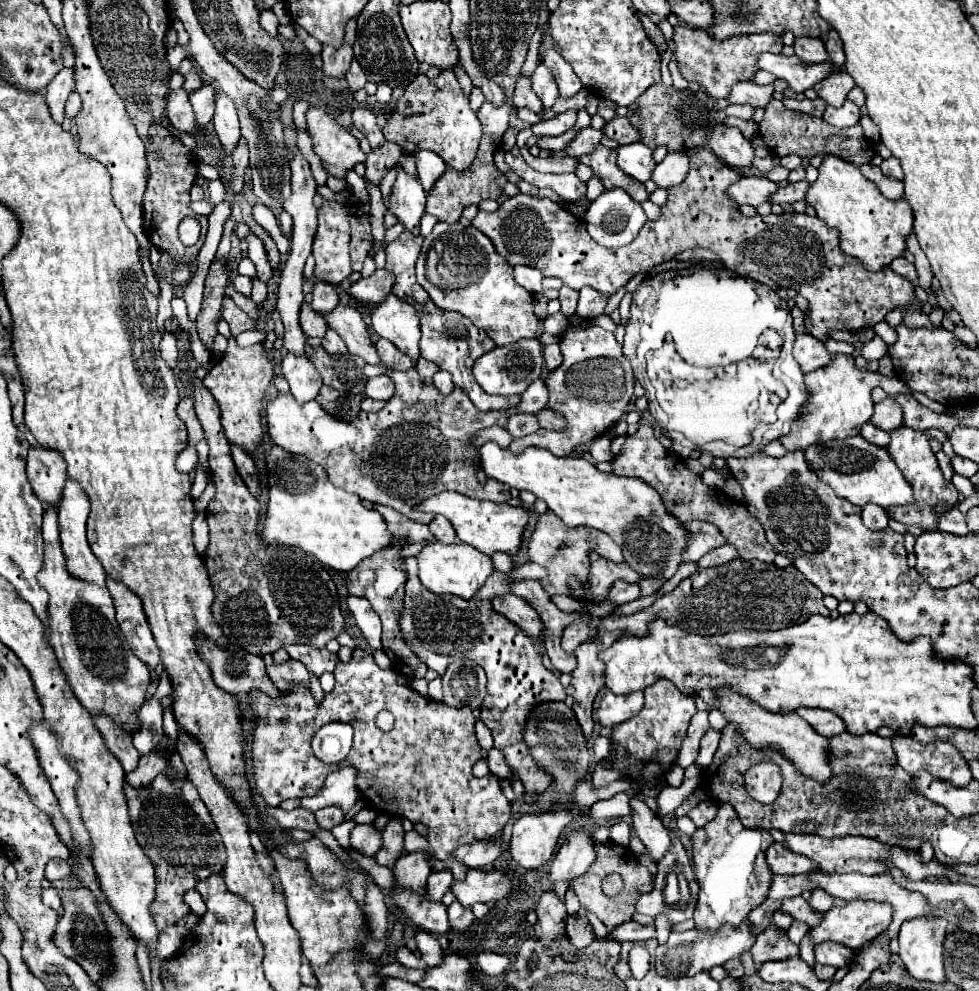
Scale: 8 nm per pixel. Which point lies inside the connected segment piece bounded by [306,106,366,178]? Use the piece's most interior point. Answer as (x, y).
(339, 150)

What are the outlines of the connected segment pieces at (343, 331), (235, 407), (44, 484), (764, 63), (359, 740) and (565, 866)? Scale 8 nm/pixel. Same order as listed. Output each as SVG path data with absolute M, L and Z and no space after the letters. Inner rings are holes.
M340 304L334 314L328 314L326 316L328 320L328 326L338 330L340 338L346 342L348 346L348 352L354 354L354 356L360 356L362 360L366 360L368 364L374 364L374 366L382 366L386 370L386 374L390 374L390 366L382 362L380 354L376 352L372 340L370 340L370 334L368 334L368 328L362 320L362 314L360 310L352 308L352 306L344 306Z
M228 340L228 348L224 356L202 380L222 410L222 428L228 440L242 446L246 452L252 452L254 444L258 444L264 436L260 410L262 410L264 394L270 388L270 382L274 376L276 376L274 366L260 342L248 348L240 348L236 340Z
M30 446L26 472L40 502L46 502L46 506L56 506L66 482L66 462L62 454L44 446Z
M764 52L758 56L756 60L760 70L766 70L770 74L774 74L776 78L782 78L788 82L788 86L794 92L804 92L808 88L812 88L818 80L822 80L832 68L832 62L824 62L824 64L804 64L800 58L796 56L784 56L784 54L770 54Z
M360 648L354 650L350 662L338 662L338 664L336 664L334 676L336 676L336 686L334 686L334 690L332 690L330 694L326 694L326 696L322 698L322 702L316 702L316 698L312 696L310 688L306 688L306 686L302 686L302 684L290 684L290 688L288 688L286 692L280 692L278 698L270 698L268 694L264 694L262 690L256 690L256 688L246 694L246 696L248 696L248 706L250 706L252 714L256 716L256 720L254 720L254 734L252 734L252 766L254 766L254 768L252 768L252 778L254 778L254 788L256 788L256 792L266 800L266 804L278 806L282 800L288 800L288 798L304 798L304 796L314 796L314 794L318 794L318 792L322 790L324 780L326 780L328 774L332 774L334 770L340 770L340 768L344 768L344 766L352 766L352 768L358 770L356 788L358 788L358 792L360 792L362 802L364 802L368 808L374 808L374 810L378 810L378 812L384 812L384 814L390 814L390 816L398 816L398 818L408 818L412 824L416 824L416 822L426 824L426 826L428 826L428 840L432 842L432 844L430 844L430 852L432 852L432 854L438 854L442 860L446 860L446 866L450 868L450 872L454 874L454 878L462 878L462 874L466 872L466 866L458 866L458 862L450 862L450 854L454 852L454 848L458 848L460 844L484 842L484 840L500 834L502 828L504 828L504 824L506 824L508 818L510 818L510 812L512 812L512 804L510 804L510 802L506 800L506 796L502 794L500 782L496 782L496 776L494 776L494 774L488 774L488 776L484 776L484 778L474 778L474 776L472 776L472 766L480 760L480 746L478 746L476 734L474 734L474 722L476 722L476 718L474 718L472 710L470 710L468 706L464 706L464 708L450 708L450 706L446 706L446 704L438 704L438 702L434 702L434 700L428 698L428 696L420 696L420 694L418 694L416 690L412 690L410 686L398 684L398 674L394 674L394 670L390 670L390 668L388 668L388 670L382 670L382 668L374 662L372 654L366 654L366 652L360 650ZM382 710L392 712L394 718L396 718L396 724L394 724L394 728L392 728L390 732L382 732L382 730L376 726L376 714L382 712ZM326 722L348 722L348 724L354 726L354 744L352 744L352 750L350 750L350 754L348 754L342 762L338 762L338 764L326 764L326 762L318 760L318 758L314 756L314 752L312 752L312 746L310 746L312 736L314 736Z
M570 832L566 842L560 846L552 860L550 882L574 880L582 876L594 862L596 854L592 848L592 838L586 832Z

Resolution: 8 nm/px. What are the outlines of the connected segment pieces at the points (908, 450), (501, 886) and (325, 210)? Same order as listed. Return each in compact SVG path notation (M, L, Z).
M900 426L898 430L892 432L892 442L890 442L888 448L890 448L890 456L894 458L898 468L904 472L906 480L912 484L914 496L916 496L914 506L902 506L902 508L896 506L894 510L888 512L888 516L898 520L898 522L904 522L908 526L920 526L924 530L934 530L936 520L938 520L938 514L934 512L934 506L942 500L956 506L958 504L958 490L954 488L952 482L944 480L944 476L940 472L940 466L936 462L936 456L930 450L930 444L928 444L928 438L926 438L924 432L914 432L906 426Z
M468 870L464 880L452 880L450 884L450 892L462 906L502 900L510 888L512 882L498 870Z
M324 200L322 208L318 210L318 232L314 236L314 250L312 250L312 256L316 260L314 276L318 280L330 282L334 286L338 286L344 278L348 278L352 274L352 266L350 266L350 214L352 214L352 206L344 204L344 202L336 202L336 200Z

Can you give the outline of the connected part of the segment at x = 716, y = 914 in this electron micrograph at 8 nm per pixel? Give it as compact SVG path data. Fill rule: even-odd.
M718 806L718 814L712 822L698 828L692 834L694 842L694 868L700 886L698 904L694 910L696 930L718 934L726 924L740 926L746 914L764 902L770 886L770 868L766 862L766 848L774 842L768 830L744 828L738 822L732 806Z

